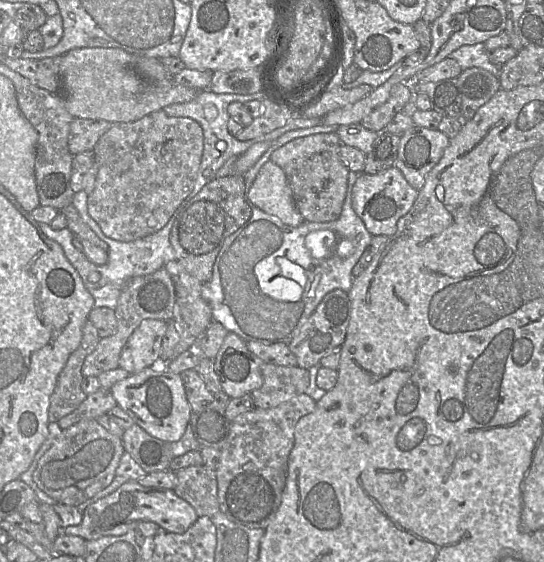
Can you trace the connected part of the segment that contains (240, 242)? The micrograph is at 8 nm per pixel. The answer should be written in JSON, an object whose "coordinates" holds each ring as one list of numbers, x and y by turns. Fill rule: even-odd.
{"coordinates":[[317,125,286,132,272,141,271,146,261,158,243,175,245,181,244,200,251,208,251,217,225,240,215,260,212,278,202,285,201,296,211,307,213,321,220,322,229,332,236,333,245,341,263,345,278,343,289,345,328,292,342,289,348,293,351,289,352,269,372,238,364,222,352,207,352,190,359,173,349,171,348,188,342,212,337,220,331,222,304,222,300,226,292,227,284,224,278,217,259,209,247,197,247,192,258,172,270,160,275,150,293,139,318,133,336,132,338,127]]}

